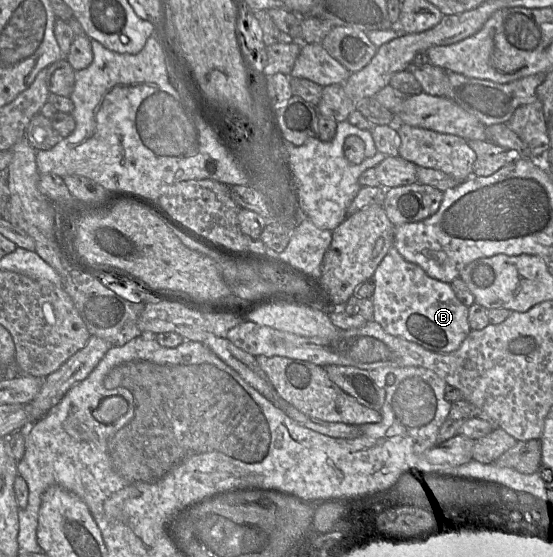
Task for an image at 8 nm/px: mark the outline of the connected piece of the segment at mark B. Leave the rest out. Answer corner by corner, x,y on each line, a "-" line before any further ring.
394,246
376,268
373,280
373,320
386,333
447,354
457,350
471,331
469,308
457,298
451,284
430,277
420,266
405,260

